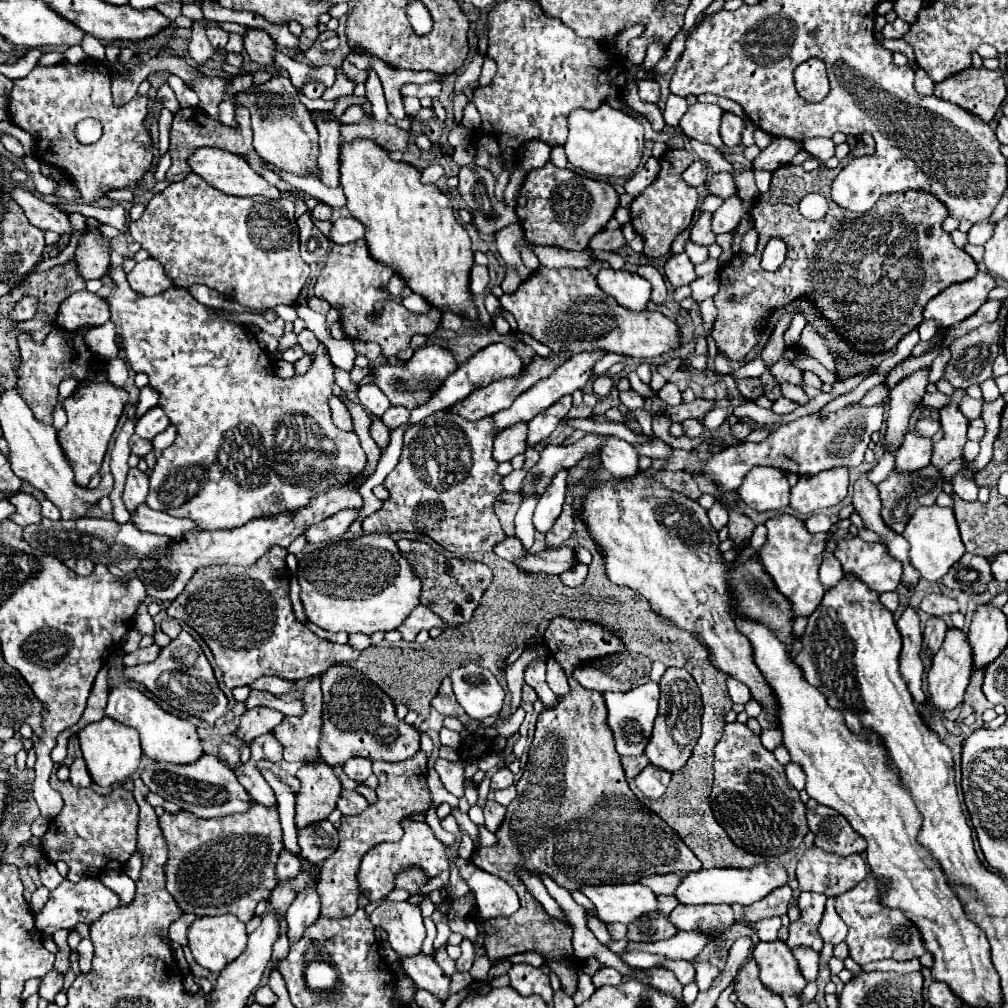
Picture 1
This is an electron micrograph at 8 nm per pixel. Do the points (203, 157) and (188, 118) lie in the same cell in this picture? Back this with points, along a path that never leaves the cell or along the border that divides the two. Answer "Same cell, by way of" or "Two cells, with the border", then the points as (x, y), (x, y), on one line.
Two cells, with the border (192, 172), (187, 159), (199, 147), (218, 147), (219, 149), (243, 156)

